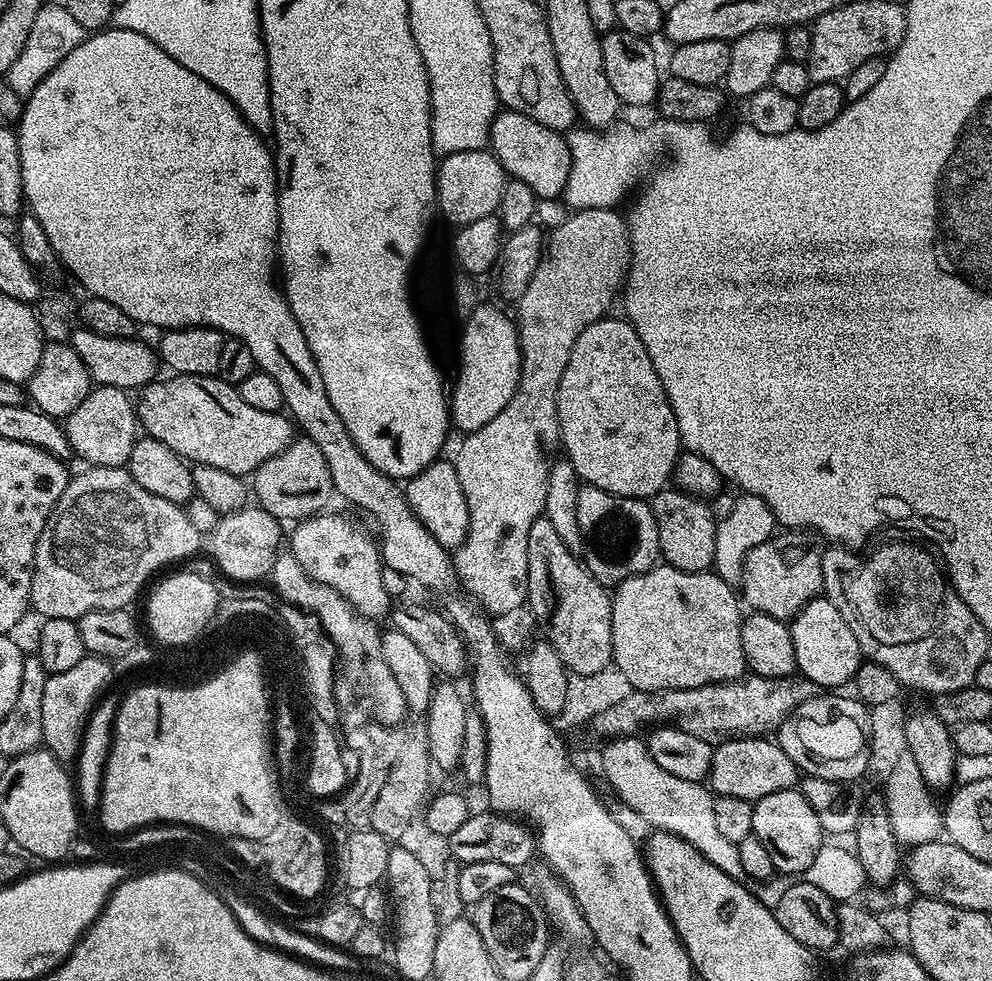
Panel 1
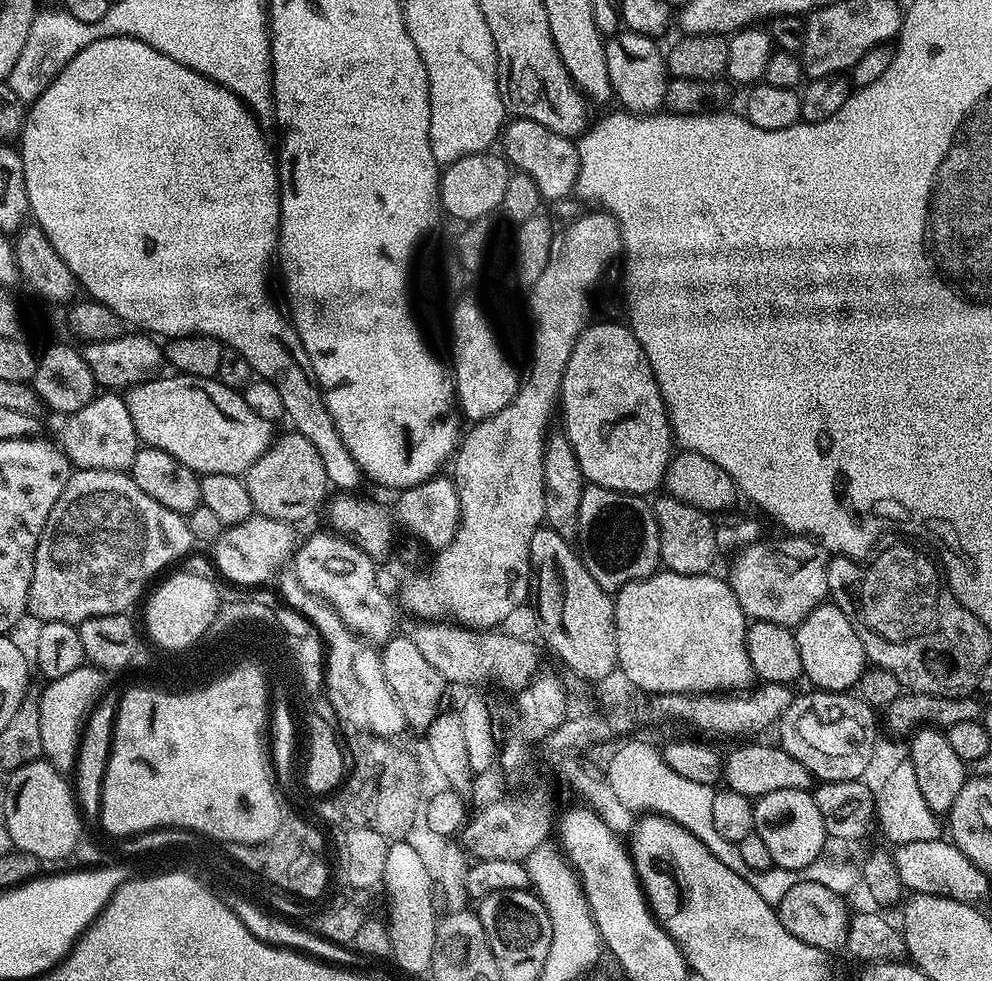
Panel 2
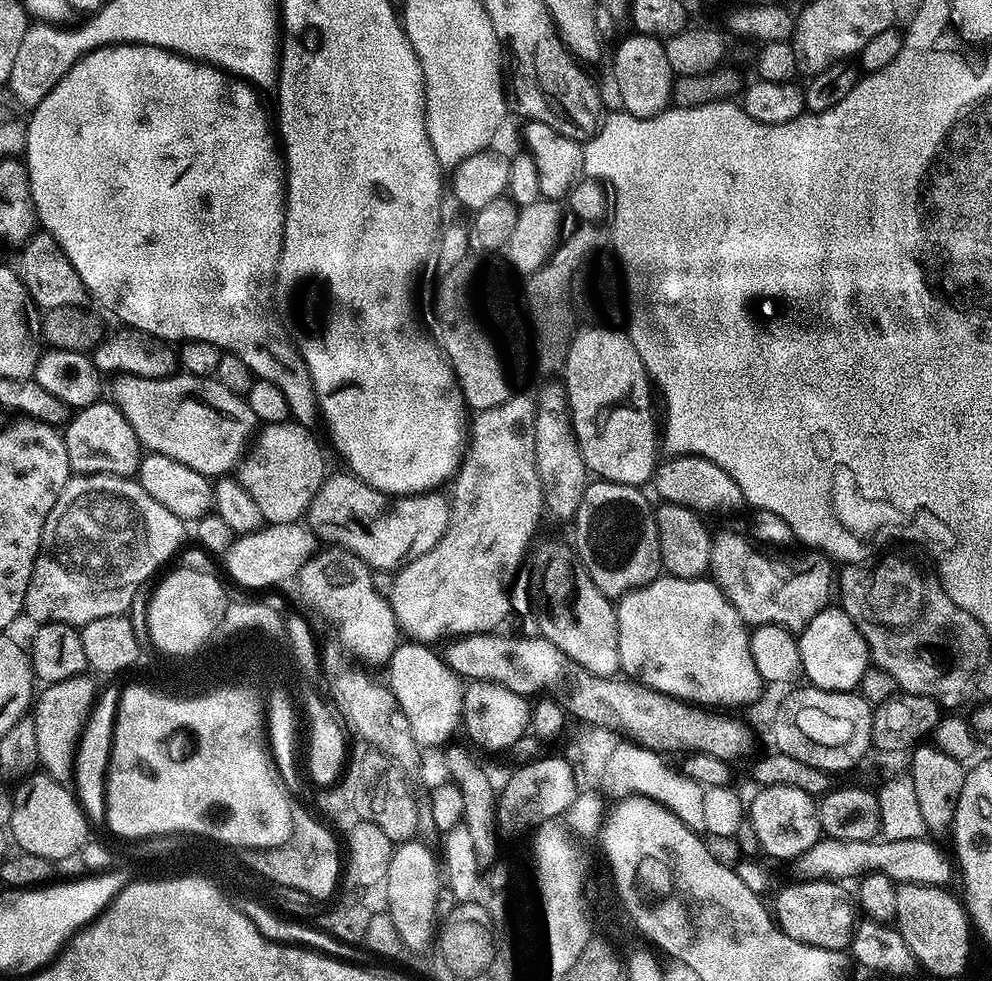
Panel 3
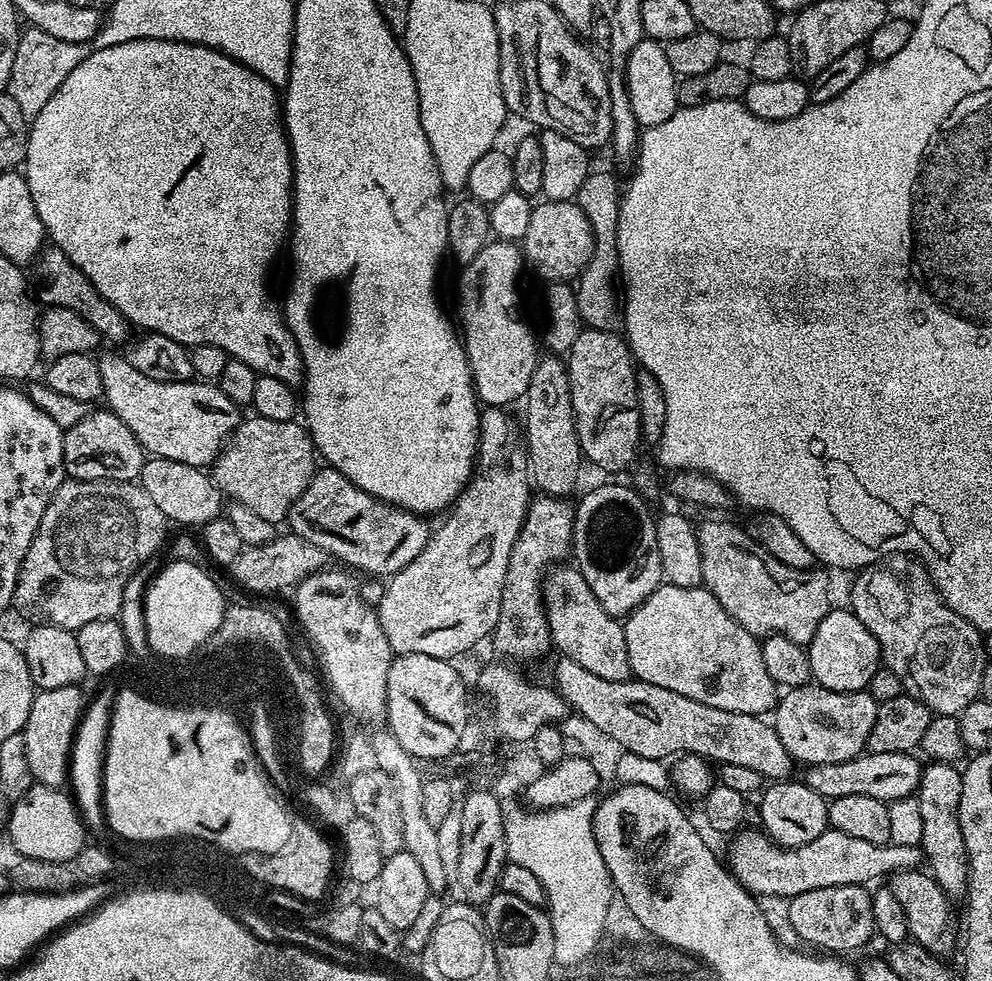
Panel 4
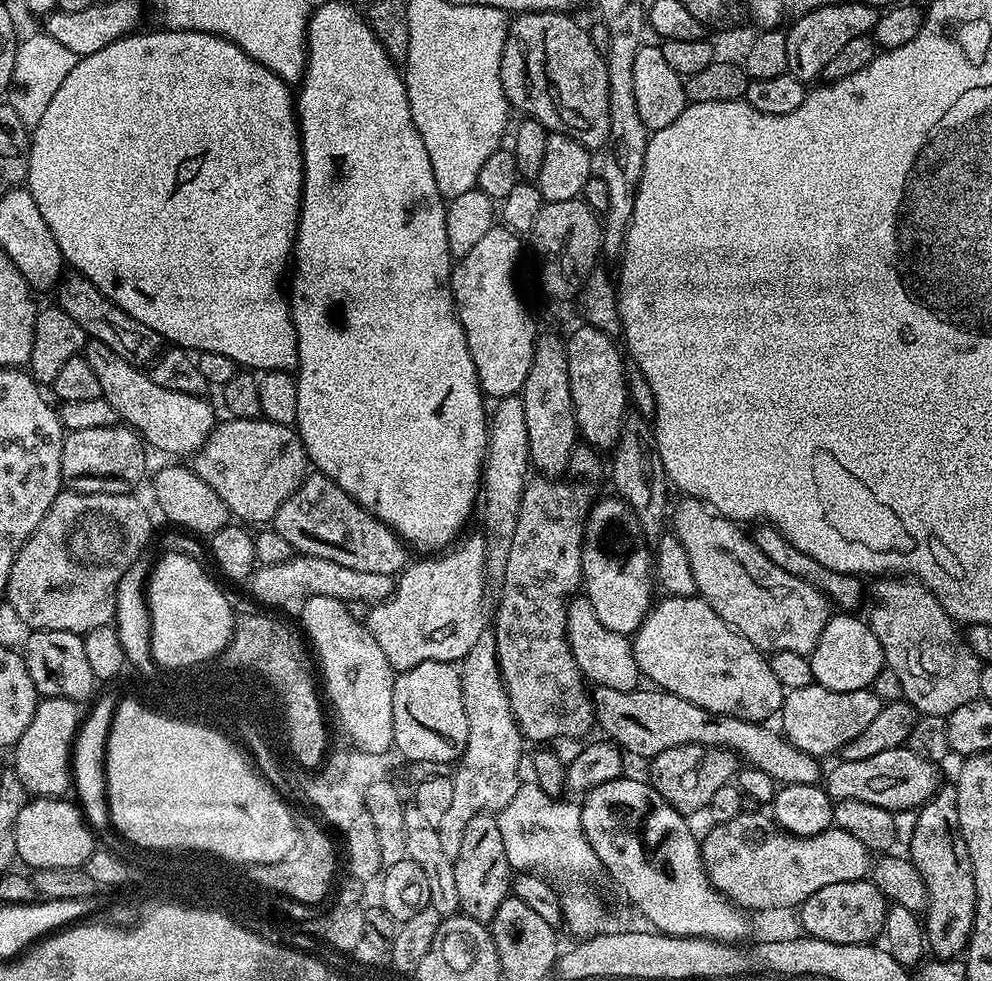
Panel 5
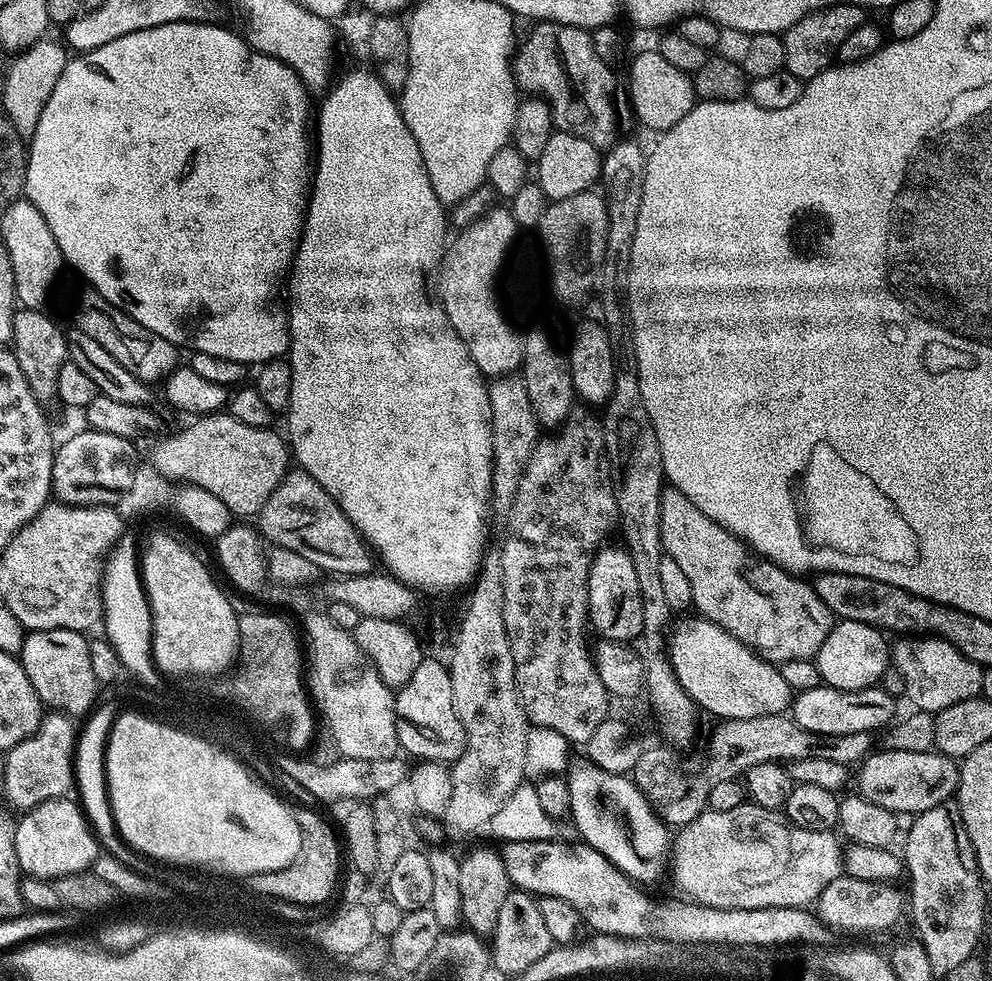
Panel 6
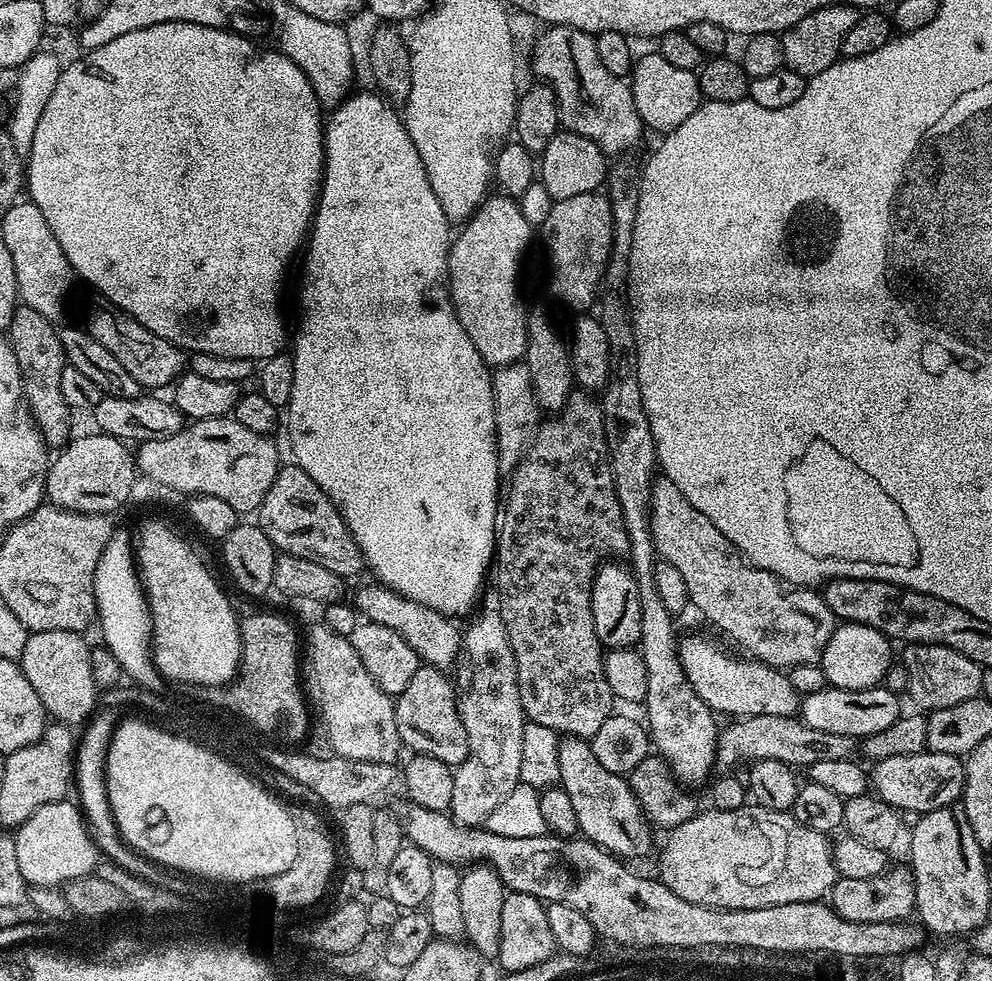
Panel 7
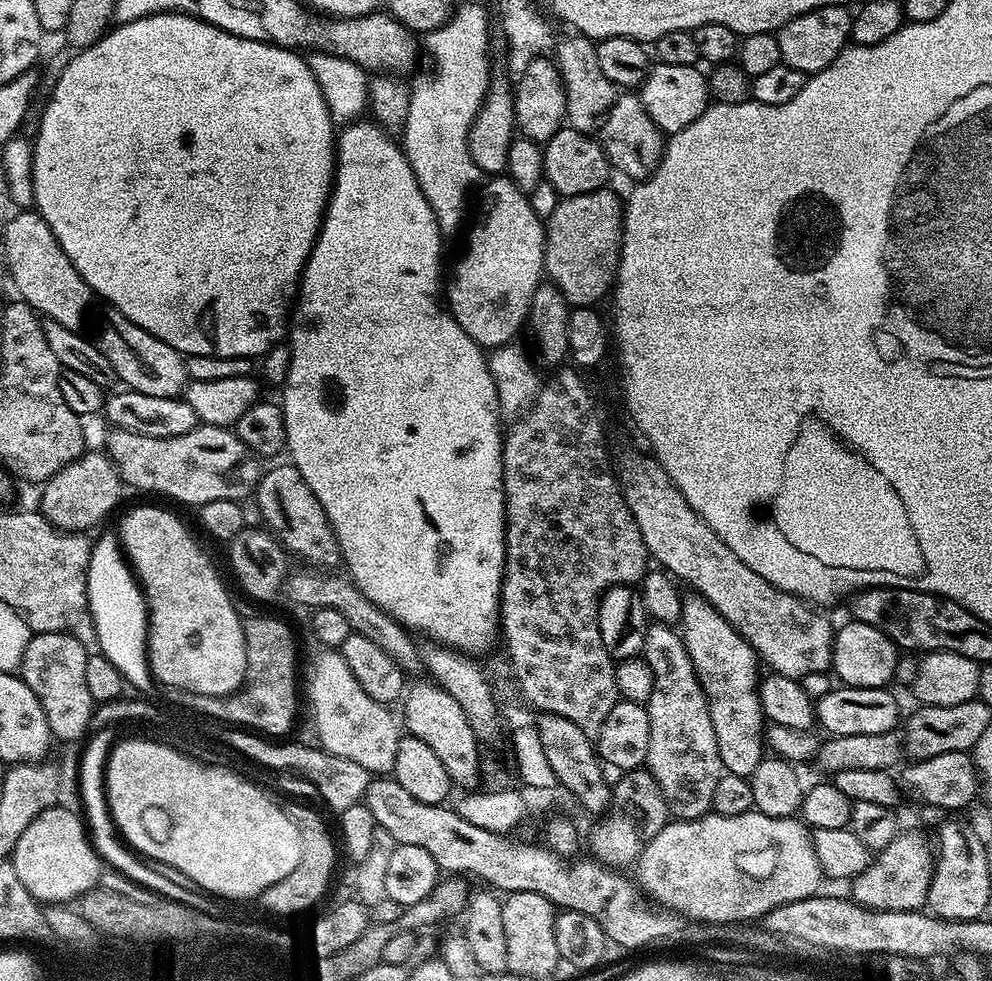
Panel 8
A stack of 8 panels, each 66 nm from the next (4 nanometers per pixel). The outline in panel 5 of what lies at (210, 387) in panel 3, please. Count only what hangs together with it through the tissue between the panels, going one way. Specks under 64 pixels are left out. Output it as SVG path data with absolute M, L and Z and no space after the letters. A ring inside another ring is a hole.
M89 339L82 355L86 362L90 362L94 374L98 374L101 396L110 402L110 406L114 406L117 417L127 427L142 434L145 445L152 447L153 444L160 452L188 458L203 446L216 427L218 417L204 396L178 394L176 390L162 390L162 386L154 386L147 371L126 362L126 358L114 354L110 346L102 346L102 342L97 340Z

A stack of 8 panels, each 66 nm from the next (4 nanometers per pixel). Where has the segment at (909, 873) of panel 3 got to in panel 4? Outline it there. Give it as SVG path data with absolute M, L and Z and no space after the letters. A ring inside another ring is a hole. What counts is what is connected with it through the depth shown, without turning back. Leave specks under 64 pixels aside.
M745 827L737 831L731 837L732 845L728 848L727 867L739 884L757 898L764 896L784 896L791 898L798 894L806 894L806 890L818 890L826 886L842 886L843 884L859 884L861 886L871 885L871 880L887 878L893 872L901 872L903 868L914 868L921 863L922 853L919 847L894 845L891 842L886 844L875 844L874 842L862 842L862 838L850 838L850 834L827 831L822 833L814 842L797 848L783 848L776 844L768 833Z

